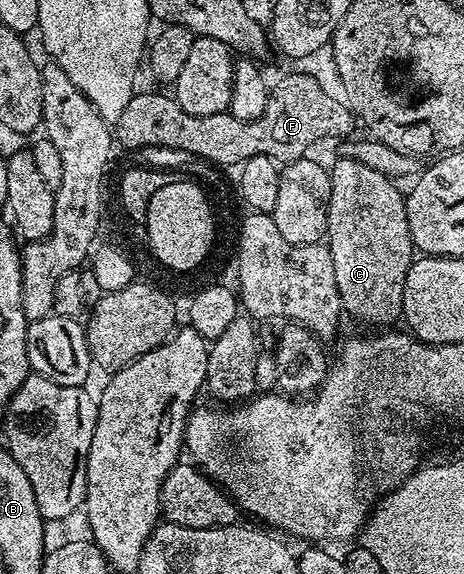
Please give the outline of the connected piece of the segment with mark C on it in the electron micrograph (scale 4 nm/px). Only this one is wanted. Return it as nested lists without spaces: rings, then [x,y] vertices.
[[[342,159],[335,167],[329,168],[330,184],[332,193],[330,194],[330,204],[328,205],[328,225],[326,226],[325,242],[332,253],[332,265],[336,269],[336,289],[340,289],[342,298],[342,310],[347,316],[359,319],[362,323],[374,327],[370,329],[386,329],[397,324],[402,319],[402,302],[404,301],[404,281],[408,277],[408,269],[413,265],[416,258],[416,248],[410,230],[408,229],[408,213],[406,212],[406,201],[403,192],[398,192],[398,187],[386,175],[381,175],[374,167],[369,167],[366,163],[361,163],[358,159]]]

